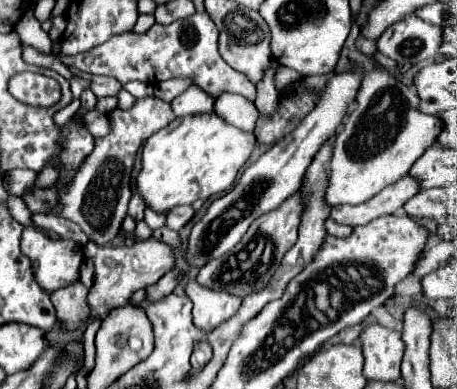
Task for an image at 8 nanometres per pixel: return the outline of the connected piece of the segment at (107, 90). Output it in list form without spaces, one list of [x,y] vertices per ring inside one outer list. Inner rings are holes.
[[[68,67],[69,70],[78,77],[91,81],[91,91],[97,97],[117,97],[121,91],[121,85],[115,79],[107,79],[107,77],[95,77],[89,73],[82,72],[75,67]]]

